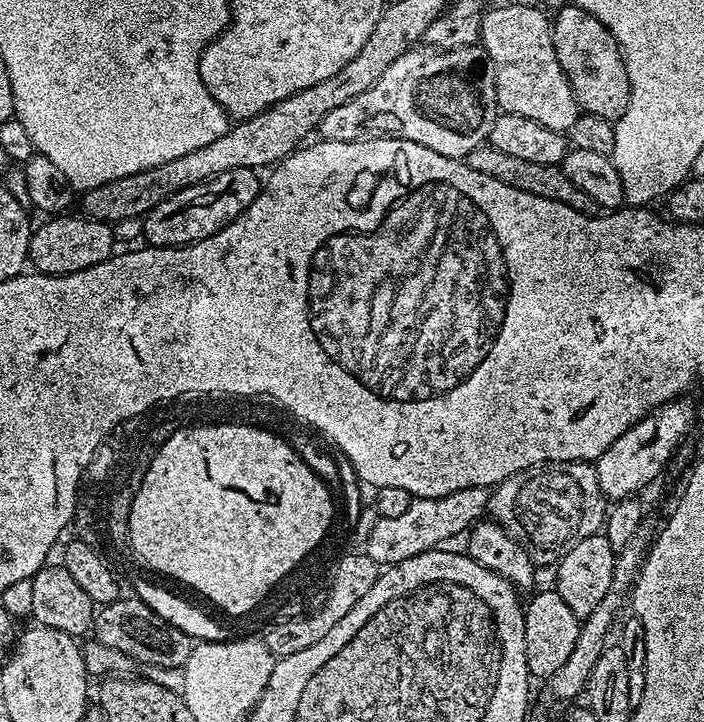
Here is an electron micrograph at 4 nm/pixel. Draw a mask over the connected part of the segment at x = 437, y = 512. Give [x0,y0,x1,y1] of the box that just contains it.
[364,487,491,568]

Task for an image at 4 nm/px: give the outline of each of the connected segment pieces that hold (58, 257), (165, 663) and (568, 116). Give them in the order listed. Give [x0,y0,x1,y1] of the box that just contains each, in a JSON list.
[[28,214,116,276],[94,598,194,669],[480,4,581,134]]

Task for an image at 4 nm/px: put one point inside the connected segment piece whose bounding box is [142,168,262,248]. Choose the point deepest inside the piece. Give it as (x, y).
(198, 212)

